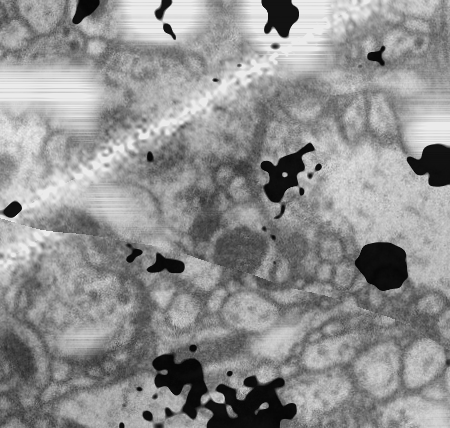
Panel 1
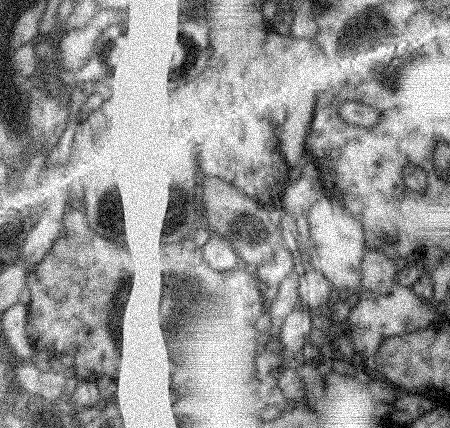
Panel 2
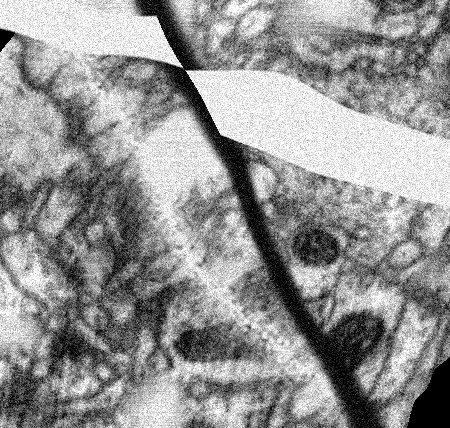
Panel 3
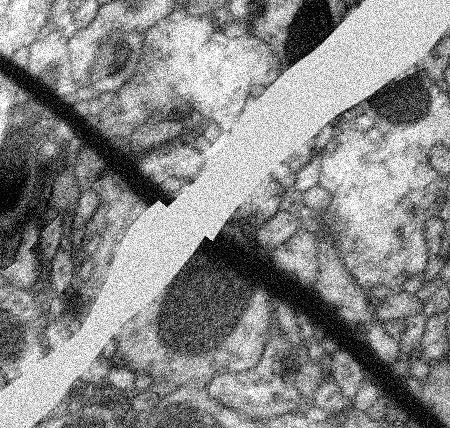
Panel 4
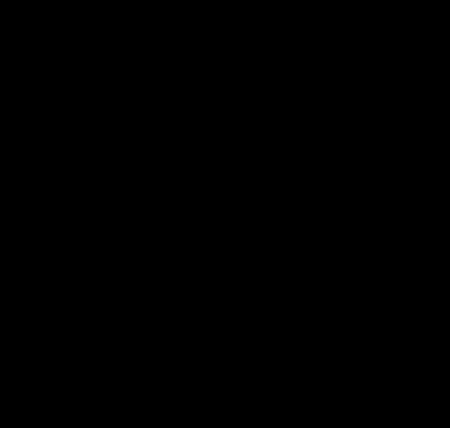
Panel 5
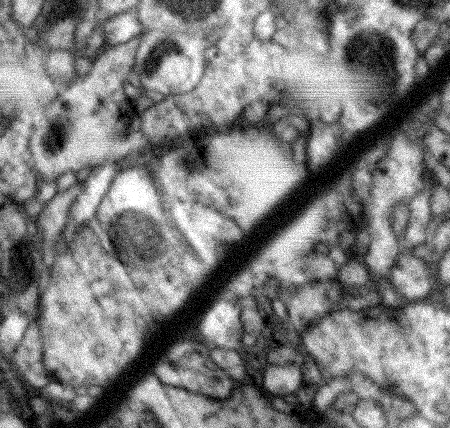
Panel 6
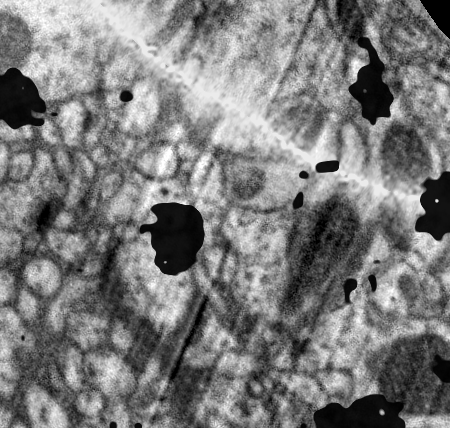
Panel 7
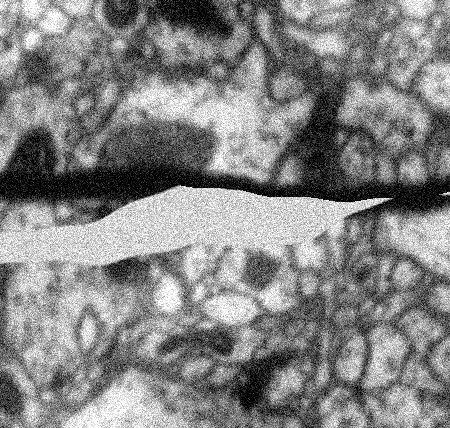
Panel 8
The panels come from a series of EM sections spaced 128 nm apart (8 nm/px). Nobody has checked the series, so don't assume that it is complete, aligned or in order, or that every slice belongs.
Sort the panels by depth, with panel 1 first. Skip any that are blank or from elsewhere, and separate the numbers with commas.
1, 8, 3, 7, 6, 2, 4

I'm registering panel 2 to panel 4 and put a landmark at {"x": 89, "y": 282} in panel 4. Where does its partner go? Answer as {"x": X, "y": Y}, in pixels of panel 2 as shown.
{"x": 63, "y": 315}

